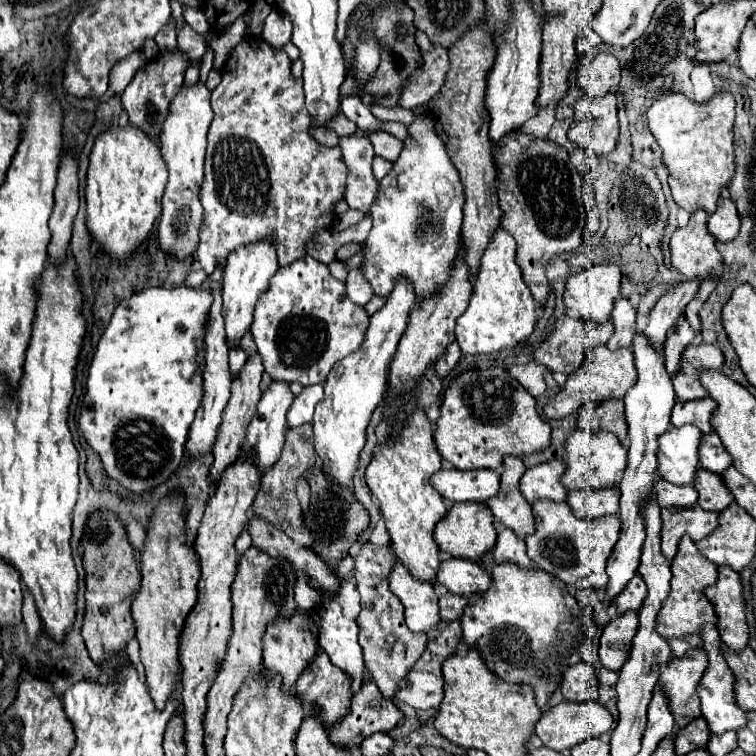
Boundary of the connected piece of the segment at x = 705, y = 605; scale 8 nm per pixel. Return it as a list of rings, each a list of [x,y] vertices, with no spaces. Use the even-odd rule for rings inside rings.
[[[684,535],[680,541],[680,549],[672,561],[672,591],[658,613],[658,633],[664,639],[700,635],[700,631],[704,629],[704,623],[716,623],[714,607],[712,603],[708,603],[708,597],[704,595],[704,589],[716,583],[716,579],[718,579],[716,563],[708,563],[708,559],[700,555],[696,543],[688,535]]]

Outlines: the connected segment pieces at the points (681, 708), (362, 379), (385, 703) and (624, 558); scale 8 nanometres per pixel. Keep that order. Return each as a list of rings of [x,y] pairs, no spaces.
[[[690,649],[684,657],[672,657],[660,667],[660,685],[670,701],[670,711],[678,727],[700,717],[700,699],[696,687],[708,669],[708,655],[702,649]]]
[[[400,281],[386,299],[384,307],[370,317],[362,349],[356,351],[356,355],[344,357],[328,373],[324,399],[318,401],[316,405],[312,429],[314,429],[314,449],[316,455],[322,459],[322,473],[338,487],[352,487],[352,479],[358,469],[358,455],[366,443],[366,427],[370,423],[376,405],[382,401],[386,389],[388,363],[392,361],[398,341],[406,329],[408,315],[416,305],[414,299],[416,297],[412,287]]]
[[[366,681],[362,685],[362,689],[352,697],[352,707],[350,707],[350,713],[336,725],[330,729],[330,741],[338,747],[344,747],[344,749],[352,749],[352,747],[360,747],[360,743],[374,735],[374,733],[388,733],[392,731],[398,723],[402,721],[402,711],[388,699],[382,697],[382,693],[378,691],[378,687],[372,683],[372,681]]]
[[[638,333],[632,345],[634,357],[636,357],[636,369],[638,369],[638,381],[624,397],[626,403],[626,423],[628,423],[628,437],[630,437],[630,449],[628,449],[628,467],[624,471],[624,477],[618,485],[620,489],[620,521],[622,521],[622,533],[620,541],[616,543],[610,559],[608,559],[608,597],[616,597],[626,583],[636,575],[638,563],[640,563],[640,551],[646,539],[646,527],[644,527],[644,503],[654,497],[654,485],[656,479],[662,479],[658,473],[658,459],[656,459],[656,447],[658,437],[670,429],[670,415],[674,407],[674,389],[672,379],[664,367],[662,355],[648,343],[644,333]]]

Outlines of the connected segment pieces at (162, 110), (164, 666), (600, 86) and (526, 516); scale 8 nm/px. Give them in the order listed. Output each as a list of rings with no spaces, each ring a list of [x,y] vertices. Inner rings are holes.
[[[166,51],[158,57],[156,63],[148,65],[146,69],[140,69],[132,79],[132,83],[120,95],[122,107],[130,117],[130,125],[142,129],[152,141],[156,141],[156,137],[160,135],[164,119],[168,117],[170,111],[170,103],[178,95],[184,83],[184,71],[186,71],[186,57],[180,51]]]
[[[182,497],[162,499],[152,517],[150,529],[146,533],[144,551],[140,557],[142,583],[140,591],[132,603],[132,617],[136,621],[136,639],[140,641],[140,661],[146,669],[146,683],[150,697],[158,711],[166,707],[168,701],[178,697],[180,681],[180,661],[178,661],[178,641],[186,623],[188,613],[198,601],[198,579],[200,567],[192,547],[184,545],[184,517],[182,517]]]
[[[608,53],[588,55],[578,73],[578,81],[588,95],[604,97],[618,89],[620,63],[614,55],[608,55]]]
[[[506,457],[504,459],[504,473],[500,479],[500,493],[492,499],[488,499],[488,507],[492,509],[496,521],[502,527],[508,527],[516,533],[516,537],[524,539],[534,527],[534,515],[532,505],[520,495],[520,479],[524,475],[526,467],[520,457]]]

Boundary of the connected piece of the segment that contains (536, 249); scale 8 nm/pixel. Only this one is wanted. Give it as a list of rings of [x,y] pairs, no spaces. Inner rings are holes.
[[[514,131],[494,149],[494,161],[500,169],[498,203],[504,211],[502,227],[516,239],[516,259],[534,301],[544,307],[552,293],[552,281],[546,279],[548,261],[556,253],[568,253],[584,243],[586,209],[580,195],[582,175],[568,159],[568,151],[552,141]]]

